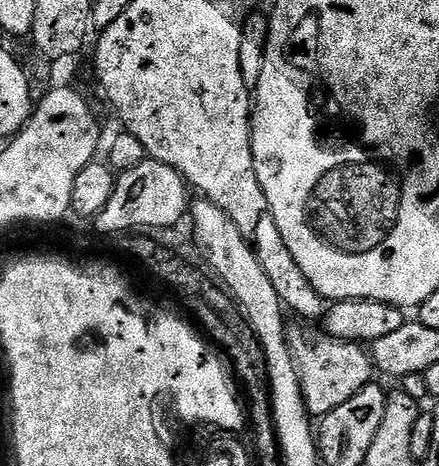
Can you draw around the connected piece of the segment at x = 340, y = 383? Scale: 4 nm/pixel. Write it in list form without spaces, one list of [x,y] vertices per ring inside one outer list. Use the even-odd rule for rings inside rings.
[[[300,331],[291,332],[290,335],[290,346],[292,355],[296,358],[304,400],[308,406],[308,414],[313,417],[329,415],[331,411],[338,409],[338,405],[346,405],[350,397],[357,395],[374,379],[371,354],[359,342],[323,338],[307,339]]]

